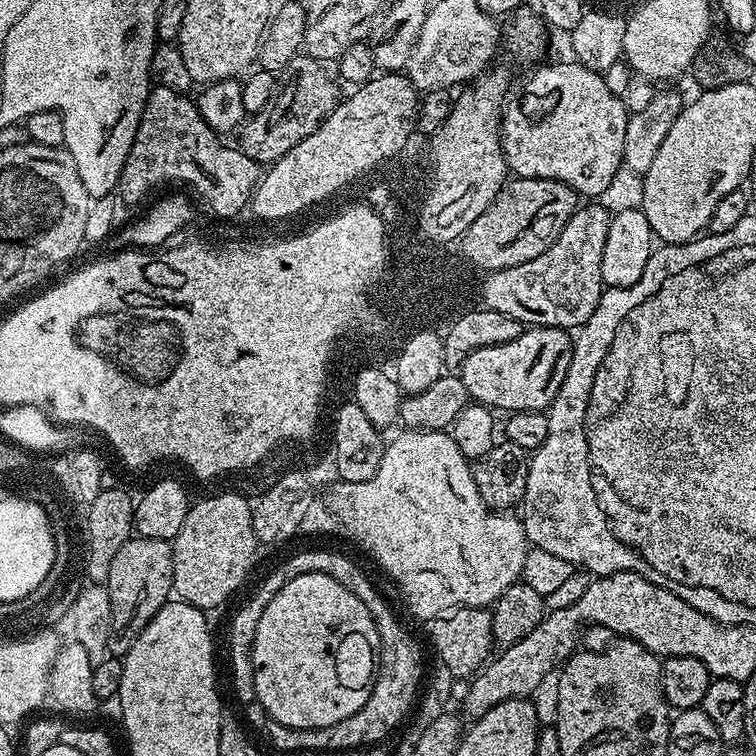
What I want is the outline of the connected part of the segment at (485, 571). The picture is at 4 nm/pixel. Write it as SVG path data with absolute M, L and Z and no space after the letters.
M404 430L397 440L387 441L384 453L380 459L380 465L375 474L366 482L360 482L360 488L354 494L354 515L350 518L349 527L360 538L361 549L369 552L376 559L376 564L396 583L396 588L400 591L400 596L404 599L404 604L420 620L432 622L436 617L451 612L453 609L474 607L485 608L495 605L496 599L509 588L511 584L517 583L523 574L523 563L529 552L528 535L524 533L523 523L510 516L512 514L501 514L488 508L486 502L482 500L482 495L478 492L478 486L472 477L472 465L458 450L454 438L444 430Z

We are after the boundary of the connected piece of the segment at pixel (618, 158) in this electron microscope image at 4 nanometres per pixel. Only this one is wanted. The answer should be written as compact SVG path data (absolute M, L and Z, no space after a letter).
M571 62L571 63L572 64L544 64L544 63L541 63L539 66L536 66L536 67L541 66L541 68L536 68L536 69L533 70L532 73L529 74L528 81L526 81L525 84L524 84L525 94L528 95L528 96L533 96L533 98L536 99L536 100L548 100L548 99L551 98L551 96L556 96L556 101L553 102L552 109L550 109L549 112L546 113L545 116L541 118L541 120L531 120L531 118L528 117L527 114L524 113L522 109L520 109L520 104L519 104L518 101L509 99L507 101L506 107L505 107L503 113L502 113L502 119L500 121L500 146L501 146L501 148L504 149L504 158L508 162L509 169L511 169L511 171L513 173L515 173L515 175L517 177L520 177L520 178L539 178L539 180L557 180L558 182L562 182L566 186L570 186L581 197L588 196L588 197L584 197L584 198L600 198L600 195L602 195L603 192L606 191L607 188L611 186L612 179L614 179L615 176L616 176L616 171L618 171L618 172L621 171L621 168L622 168L621 163L622 163L622 160L623 160L623 143L625 141L625 137L626 137L626 126L627 126L628 117L629 117L630 113L628 111L628 107L626 107L626 105L624 104L622 96L618 93L613 92L613 90L609 89L609 87L606 84L606 82L604 81L603 75L601 75L601 73L596 72L592 68L587 68L584 64L581 64L579 62Z

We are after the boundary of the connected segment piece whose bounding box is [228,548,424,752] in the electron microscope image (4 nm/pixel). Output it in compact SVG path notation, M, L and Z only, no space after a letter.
M308 548L305 552L294 553L289 560L282 561L277 568L270 569L265 574L264 581L245 598L244 605L233 614L232 621L228 624L228 656L232 659L232 684L236 687L236 696L244 704L253 703L256 700L256 687L252 681L252 643L254 642L254 634L258 630L258 618L262 618L262 610L266 610L266 606L270 606L270 598L274 598L274 594L278 594L278 590L282 590L282 586L286 586L286 582L311 572L326 574L330 578L342 582L342 586L346 586L346 590L353 592L370 610L372 623L376 626L376 640L378 641L378 671L375 673L372 682L372 693L370 698L366 698L366 706L362 706L362 710L350 714L350 718L342 718L342 722L334 722L334 726L287 728L285 724L280 724L276 720L268 718L265 719L264 728L268 731L269 738L280 748L309 748L312 752L348 752L351 748L364 748L367 744L376 744L379 740L386 739L403 722L404 715L412 708L412 703L414 705L417 703L418 693L422 688L422 684L420 686L420 675L423 674L424 668L420 665L420 648L416 645L415 638L396 621L391 606L380 597L379 590L368 581L367 574L350 557L343 556L340 552L327 552L324 548Z

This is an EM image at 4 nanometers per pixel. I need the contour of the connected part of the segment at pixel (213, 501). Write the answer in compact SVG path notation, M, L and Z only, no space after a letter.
M224 492L221 496L208 496L189 507L186 522L182 530L171 540L172 545L172 590L186 604L193 604L201 610L216 608L224 604L240 588L240 583L248 576L252 568L252 559L256 556L258 541L252 525L252 507L250 500L236 492Z

